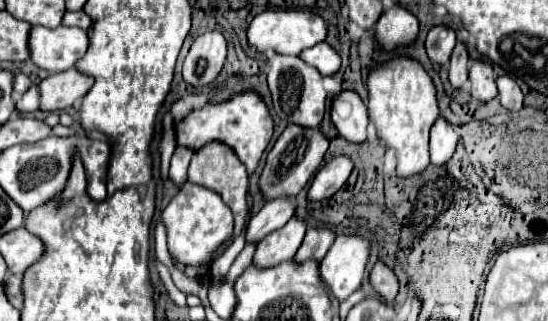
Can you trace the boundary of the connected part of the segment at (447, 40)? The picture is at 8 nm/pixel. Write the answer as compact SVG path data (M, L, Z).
M436 25L428 31L426 37L426 53L432 63L436 65L446 65L450 61L452 49L456 45L456 33L450 27Z

